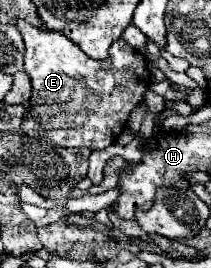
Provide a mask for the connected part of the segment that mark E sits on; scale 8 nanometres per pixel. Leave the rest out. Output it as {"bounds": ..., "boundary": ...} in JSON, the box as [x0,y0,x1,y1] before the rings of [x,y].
{"bounds":[16,18,148,148],"boundary":[[[16,18],[16,28],[26,44],[26,74],[32,80],[32,98],[26,106],[26,116],[22,120],[20,132],[32,138],[46,138],[64,148],[106,148],[106,138],[114,140],[122,134],[130,112],[140,104],[144,90],[148,88],[146,56],[132,46],[126,46],[124,40],[118,40],[114,46],[110,46],[110,56],[106,60],[92,60],[60,32],[42,32],[40,28],[34,28],[20,18]]]}

